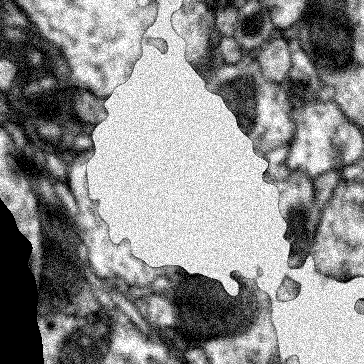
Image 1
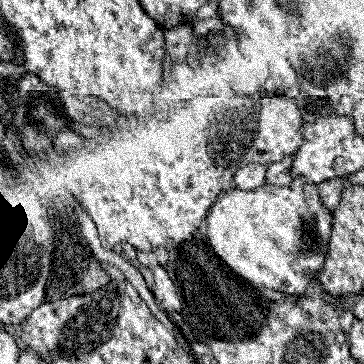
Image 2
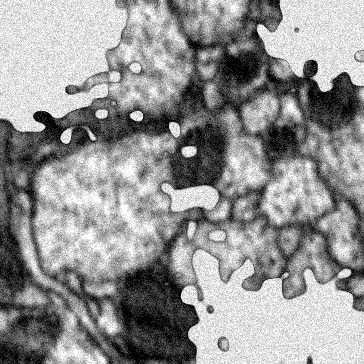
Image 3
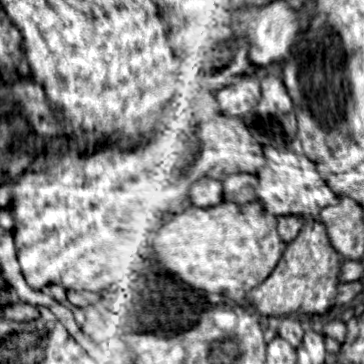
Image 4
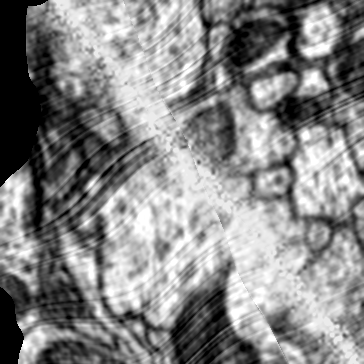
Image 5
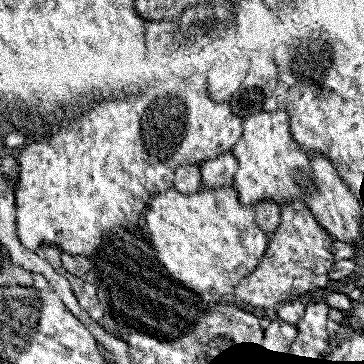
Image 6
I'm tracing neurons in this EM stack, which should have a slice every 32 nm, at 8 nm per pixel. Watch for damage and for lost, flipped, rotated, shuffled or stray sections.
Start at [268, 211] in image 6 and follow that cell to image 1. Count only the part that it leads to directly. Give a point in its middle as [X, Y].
[324, 185]

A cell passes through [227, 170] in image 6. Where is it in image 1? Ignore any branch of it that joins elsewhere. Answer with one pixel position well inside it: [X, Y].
[276, 163]

